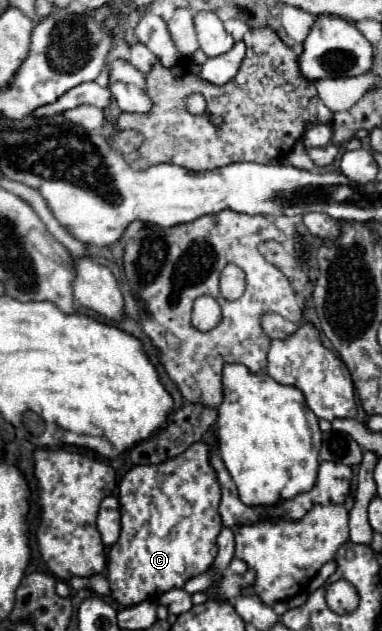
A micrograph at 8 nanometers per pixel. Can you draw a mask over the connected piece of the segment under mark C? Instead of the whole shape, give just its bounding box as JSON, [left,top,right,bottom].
[108,442,222,606]

